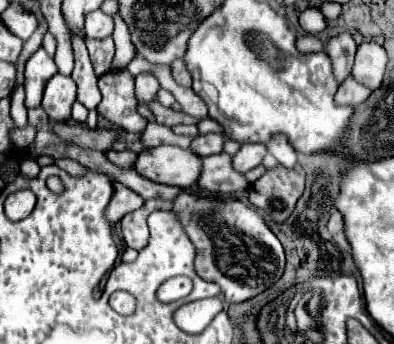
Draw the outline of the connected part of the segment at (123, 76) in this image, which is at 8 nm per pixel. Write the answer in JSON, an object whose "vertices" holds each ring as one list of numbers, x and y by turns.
{"vertices":[[115,71,99,77,99,91,103,95,101,103,97,105,97,113,103,115,115,127,121,127,129,133,141,133,147,125,137,113,137,99,133,95,135,77,127,71]]}

